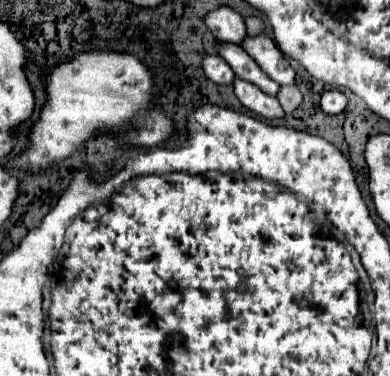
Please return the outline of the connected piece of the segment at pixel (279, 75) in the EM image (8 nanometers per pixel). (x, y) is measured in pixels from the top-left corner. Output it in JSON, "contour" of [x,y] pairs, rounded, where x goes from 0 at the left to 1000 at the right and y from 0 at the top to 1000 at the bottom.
{"contour":[[[662,93],[662,98],[636,98],[621,114],[626,136],[667,173],[667,184],[703,210],[713,226],[754,226],[754,184],[744,178],[738,157],[723,146],[723,136],[713,130],[713,120],[682,98],[682,93]]]}

